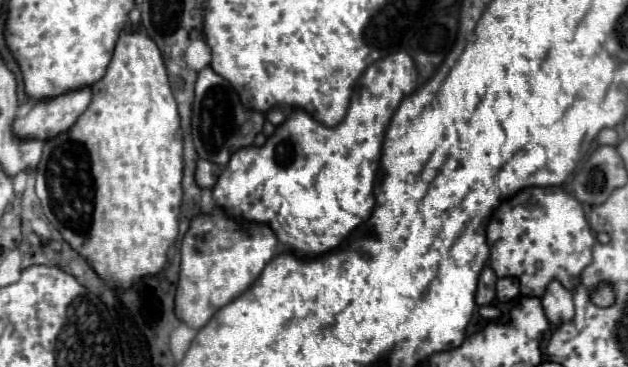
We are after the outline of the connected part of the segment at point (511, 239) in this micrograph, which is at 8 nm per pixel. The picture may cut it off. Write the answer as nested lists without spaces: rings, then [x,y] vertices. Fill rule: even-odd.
[[[562,186],[526,190],[506,200],[488,224],[490,266],[496,276],[518,278],[522,296],[542,298],[552,280],[574,290],[580,282],[582,270],[592,262],[592,246],[596,244],[582,204]]]

